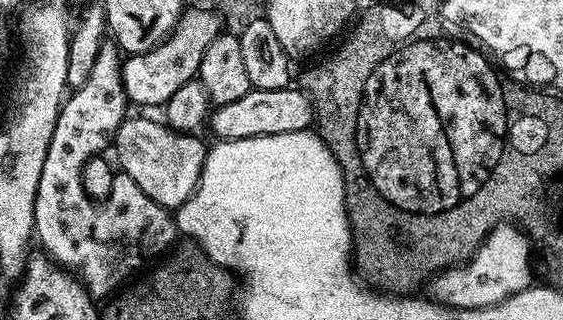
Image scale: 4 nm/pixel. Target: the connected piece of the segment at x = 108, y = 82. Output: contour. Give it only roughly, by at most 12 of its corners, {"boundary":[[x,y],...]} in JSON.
{"boundary":[[98,48],[59,110],[34,237],[95,300],[172,249],[172,211],[84,164],[127,114],[121,51]]}

